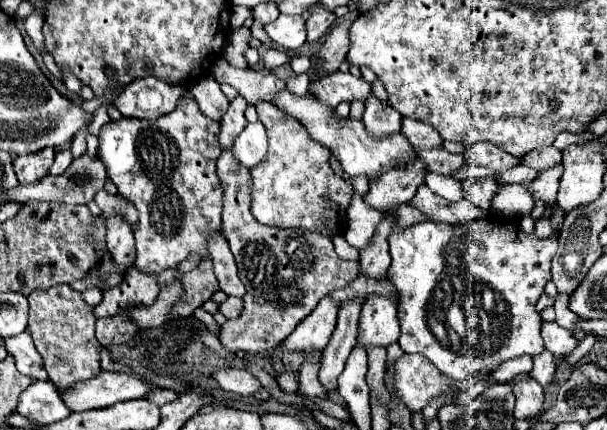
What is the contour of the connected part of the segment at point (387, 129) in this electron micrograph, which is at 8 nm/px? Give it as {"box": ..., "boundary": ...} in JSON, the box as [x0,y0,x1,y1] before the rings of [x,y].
{"box":[363,94,401,138],"boundary":[[[371,94],[365,100],[365,114],[363,114],[363,124],[373,138],[387,138],[401,128],[401,114],[391,108],[389,104],[381,102],[375,94]]]}

